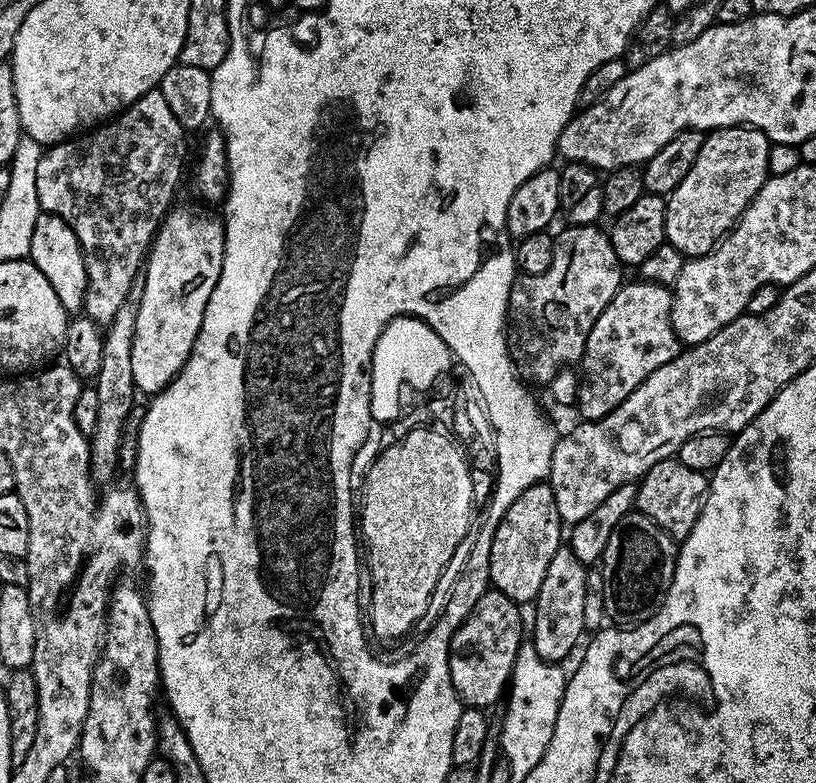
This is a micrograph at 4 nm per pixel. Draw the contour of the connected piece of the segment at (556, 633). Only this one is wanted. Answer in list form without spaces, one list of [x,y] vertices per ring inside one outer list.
[[[567,546],[560,547],[554,558],[550,558],[546,578],[542,578],[542,590],[538,590],[534,601],[536,617],[530,620],[530,641],[542,659],[564,662],[575,650],[580,635],[585,635],[583,610],[587,572],[588,568],[582,562],[578,562],[578,558],[574,558],[571,548]]]

